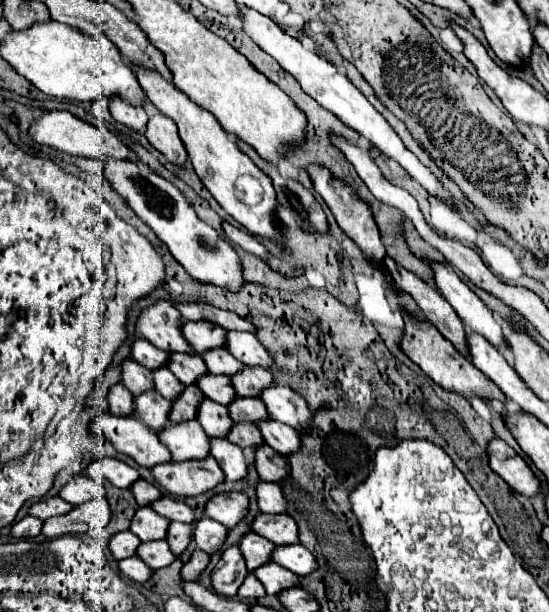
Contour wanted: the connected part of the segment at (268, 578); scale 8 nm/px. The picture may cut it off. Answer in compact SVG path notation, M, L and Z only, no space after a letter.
M277 563L261 565L261 569L255 569L253 575L265 585L267 595L277 595L283 589L297 585L297 577L289 569L277 565Z

